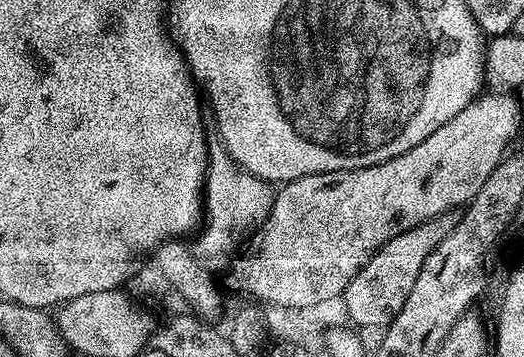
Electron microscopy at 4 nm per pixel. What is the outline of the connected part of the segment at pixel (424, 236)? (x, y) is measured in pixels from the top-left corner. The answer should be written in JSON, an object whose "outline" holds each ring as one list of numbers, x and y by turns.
{"outline":[[458,209,447,210,444,214,433,216,417,228,409,228,409,232,401,232,401,236,393,236,389,244,385,244,367,263,353,276,353,280,345,288,341,303,347,314,359,326,379,326,386,328,405,308,405,300,409,300,409,292,413,292,413,284,417,284,417,276,425,264,425,256,457,228,461,217]]}

